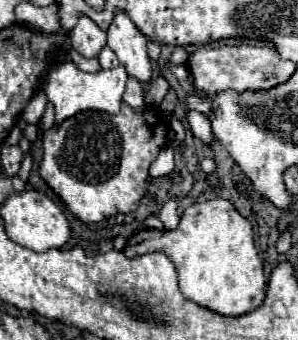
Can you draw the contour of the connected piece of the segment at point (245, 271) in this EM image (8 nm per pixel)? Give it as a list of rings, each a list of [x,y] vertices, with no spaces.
[[[211,199],[203,205],[189,205],[181,215],[177,229],[157,231],[143,229],[129,237],[125,249],[127,257],[145,253],[165,253],[179,271],[181,293],[221,315],[243,315],[257,309],[265,297],[263,261],[253,243],[253,227],[235,205],[227,199]]]

